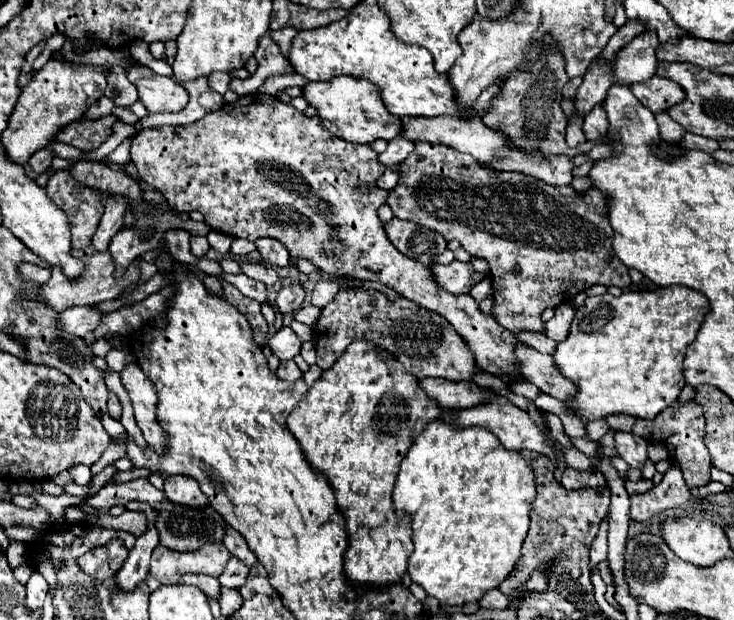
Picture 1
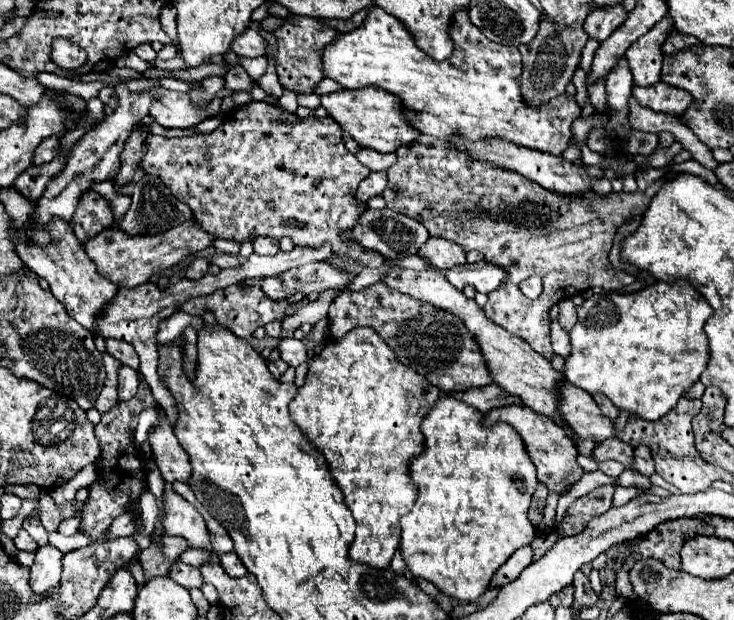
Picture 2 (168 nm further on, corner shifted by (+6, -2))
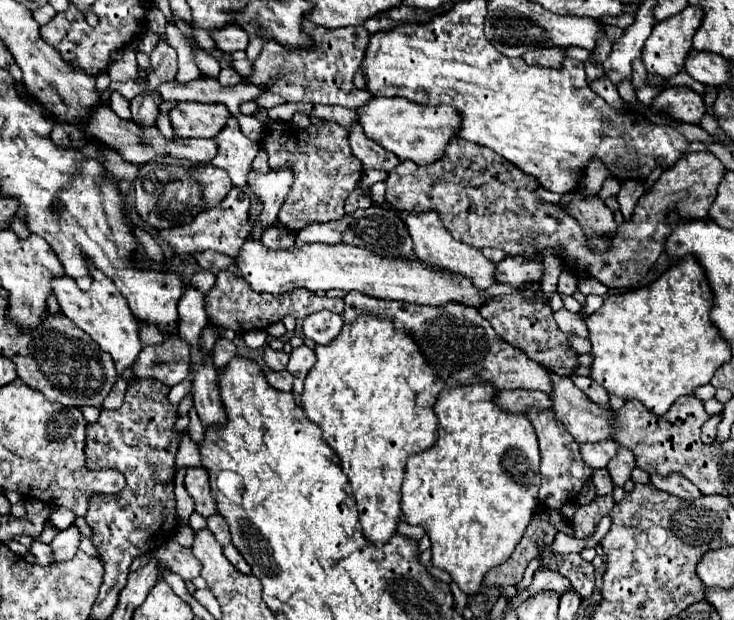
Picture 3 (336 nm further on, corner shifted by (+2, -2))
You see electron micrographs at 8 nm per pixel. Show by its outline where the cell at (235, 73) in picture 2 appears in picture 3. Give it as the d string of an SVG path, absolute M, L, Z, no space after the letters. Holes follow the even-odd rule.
M304 22L304 32L312 36L316 46L312 50L282 50L282 46L276 46L276 42L264 42L264 50L254 62L254 72L252 76L244 78L244 82L256 82L262 88L268 86L268 90L280 94L286 102L312 102L312 104L340 104L346 108L362 108L366 106L374 96L368 90L358 90L352 84L353 76L359 69L361 61L365 55L366 46L368 46L368 30L364 26L348 26L340 30L324 30L320 26L312 26L310 22Z

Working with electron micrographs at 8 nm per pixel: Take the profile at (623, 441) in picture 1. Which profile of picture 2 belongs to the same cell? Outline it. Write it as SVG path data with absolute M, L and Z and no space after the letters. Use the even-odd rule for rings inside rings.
M606 438L602 444L596 446L594 450L594 458L598 462L604 462L604 460L616 460L616 462L622 462L624 466L630 466L634 462L634 448L626 442L622 442L620 438Z

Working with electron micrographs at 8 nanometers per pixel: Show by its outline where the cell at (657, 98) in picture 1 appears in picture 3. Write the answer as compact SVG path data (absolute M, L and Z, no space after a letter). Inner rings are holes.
M666 88L654 98L654 106L668 112L672 118L686 124L700 124L706 114L706 104L702 96L690 88Z

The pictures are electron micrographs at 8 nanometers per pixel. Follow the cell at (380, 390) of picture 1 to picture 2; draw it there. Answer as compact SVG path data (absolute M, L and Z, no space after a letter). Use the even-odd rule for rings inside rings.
M354 328L344 340L326 344L320 356L310 362L306 382L290 402L290 416L310 444L322 452L330 474L344 494L344 504L356 520L356 538L350 546L350 560L384 570L400 544L400 518L408 514L416 500L416 484L408 478L408 462L420 452L424 436L420 422L432 410L440 390L408 366L400 366L396 356L372 328Z

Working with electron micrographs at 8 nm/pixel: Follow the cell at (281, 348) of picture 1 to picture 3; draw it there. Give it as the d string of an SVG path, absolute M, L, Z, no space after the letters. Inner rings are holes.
M300 346L300 348L294 348L292 352L290 352L290 360L288 360L288 366L286 366L286 370L294 376L294 378L306 378L308 376L308 372L310 372L310 368L314 366L314 362L316 362L316 354L314 354L314 350L310 350L308 346Z

